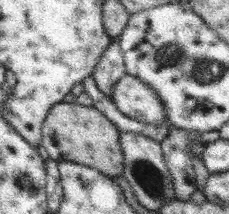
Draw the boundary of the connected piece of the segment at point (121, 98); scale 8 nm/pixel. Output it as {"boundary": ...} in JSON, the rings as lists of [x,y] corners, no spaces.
{"boundary":[[[126,73],[114,85],[111,98],[128,118],[148,124],[167,122],[164,105],[156,91],[131,74]]]}

